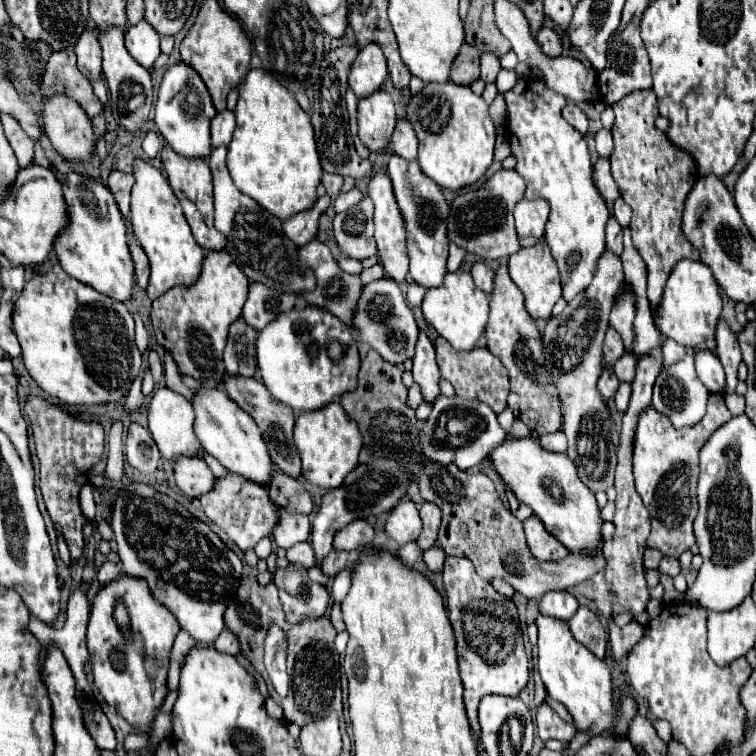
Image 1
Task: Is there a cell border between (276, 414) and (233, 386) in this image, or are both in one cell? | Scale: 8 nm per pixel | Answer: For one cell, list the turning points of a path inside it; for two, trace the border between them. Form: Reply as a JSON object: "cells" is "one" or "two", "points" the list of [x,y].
{"cells":"one","points":[[270,407]]}

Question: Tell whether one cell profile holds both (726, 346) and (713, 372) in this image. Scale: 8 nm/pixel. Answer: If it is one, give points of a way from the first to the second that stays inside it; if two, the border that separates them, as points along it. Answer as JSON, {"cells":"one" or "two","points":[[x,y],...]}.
{"cells":"two","points":[[716,352],[717,357],[719,358],[719,361],[721,362],[721,365],[723,366],[725,372],[725,386],[722,390],[722,394]]}

